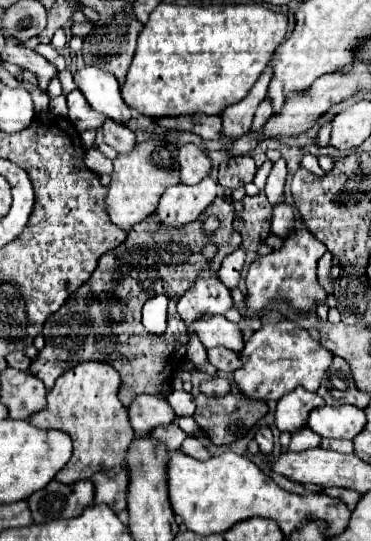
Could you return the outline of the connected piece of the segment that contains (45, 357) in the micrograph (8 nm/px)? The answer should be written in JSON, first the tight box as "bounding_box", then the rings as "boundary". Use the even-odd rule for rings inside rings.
{"bounding_box":[29,198,241,406],"boundary":[[[215,198],[211,204],[211,216],[219,218],[219,228],[215,232],[203,230],[203,222],[209,218],[209,212],[183,228],[165,228],[157,222],[155,214],[135,224],[121,246],[99,258],[89,282],[83,284],[45,322],[45,346],[31,360],[29,372],[35,374],[47,390],[51,390],[55,380],[71,366],[95,360],[111,364],[121,374],[119,400],[123,406],[129,406],[139,394],[161,394],[163,386],[173,380],[173,372],[187,354],[189,330],[175,308],[179,298],[193,286],[195,278],[203,270],[219,270],[221,260],[241,244],[241,234],[233,228],[235,210],[231,202],[225,198]],[[207,244],[217,246],[213,264],[203,258],[203,248]],[[159,294],[169,298],[169,310],[165,332],[155,336],[143,328],[141,310],[147,300]]]}

